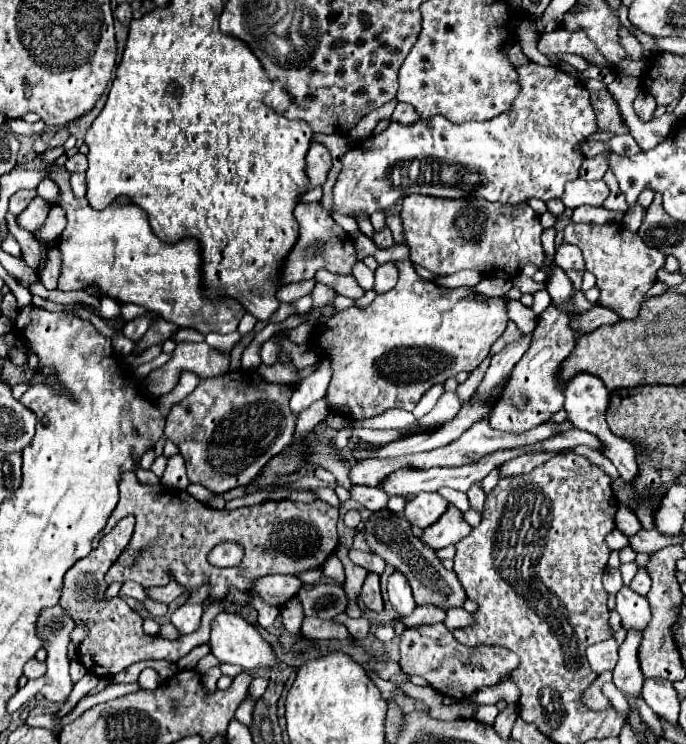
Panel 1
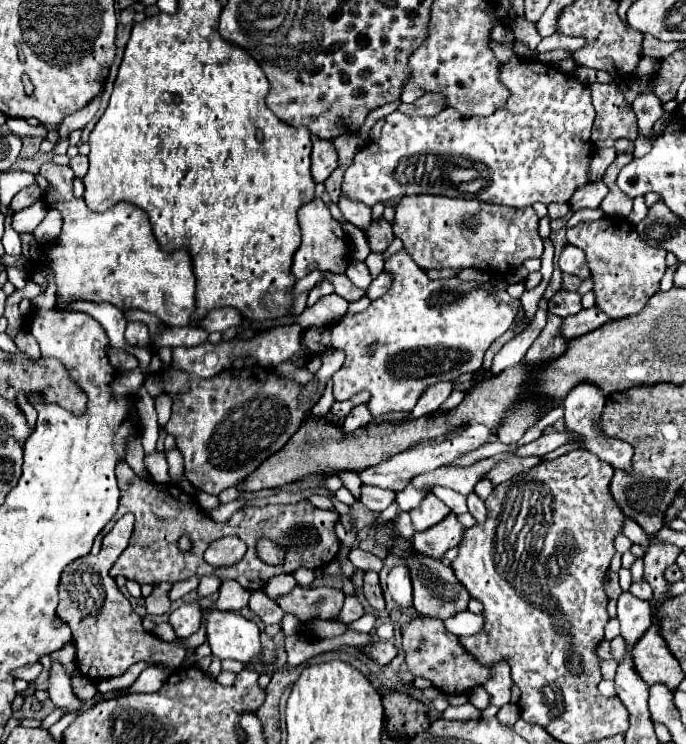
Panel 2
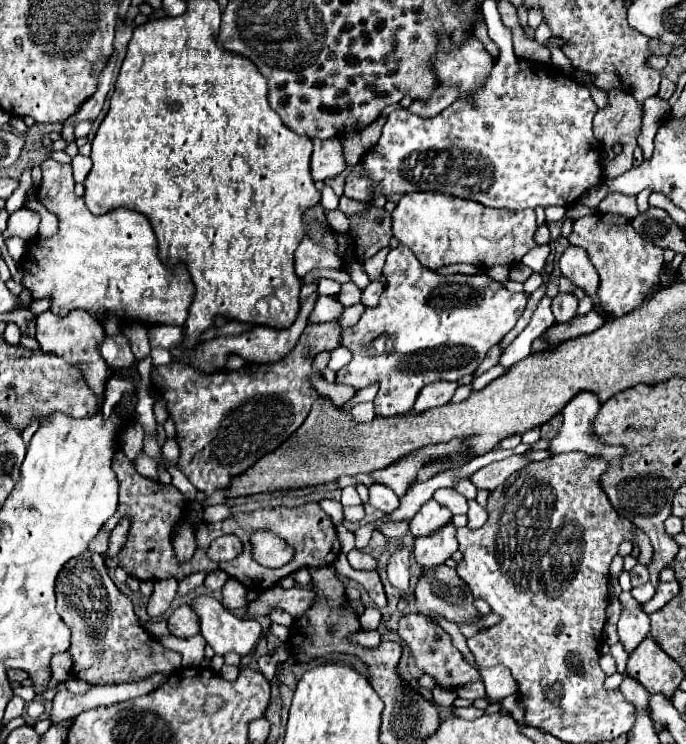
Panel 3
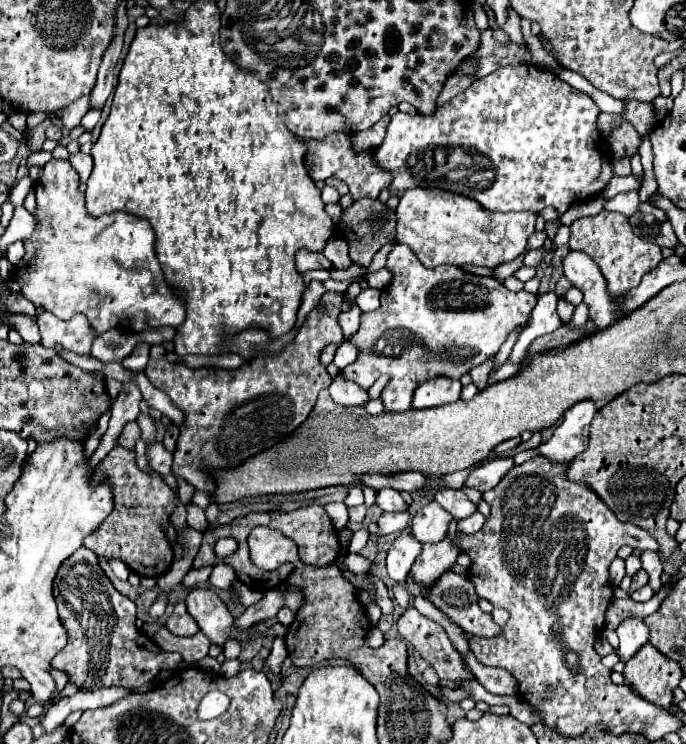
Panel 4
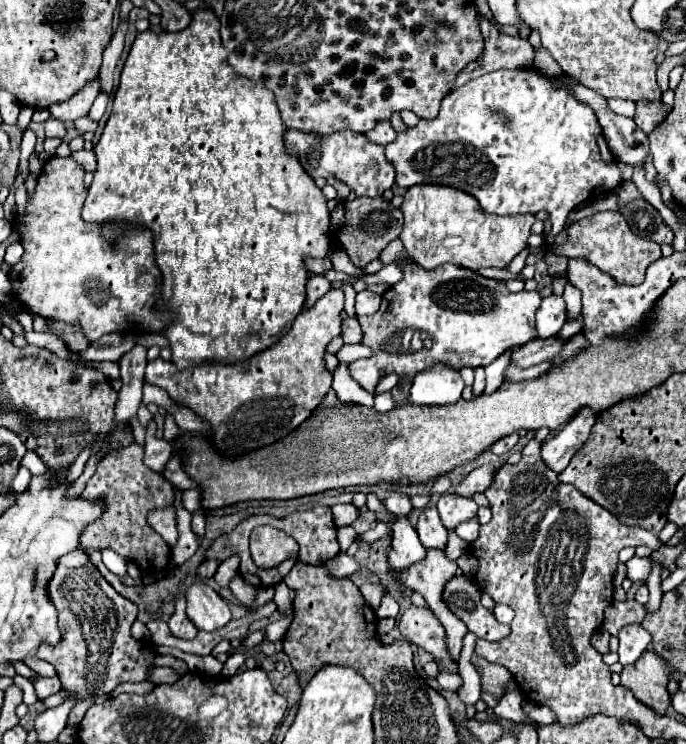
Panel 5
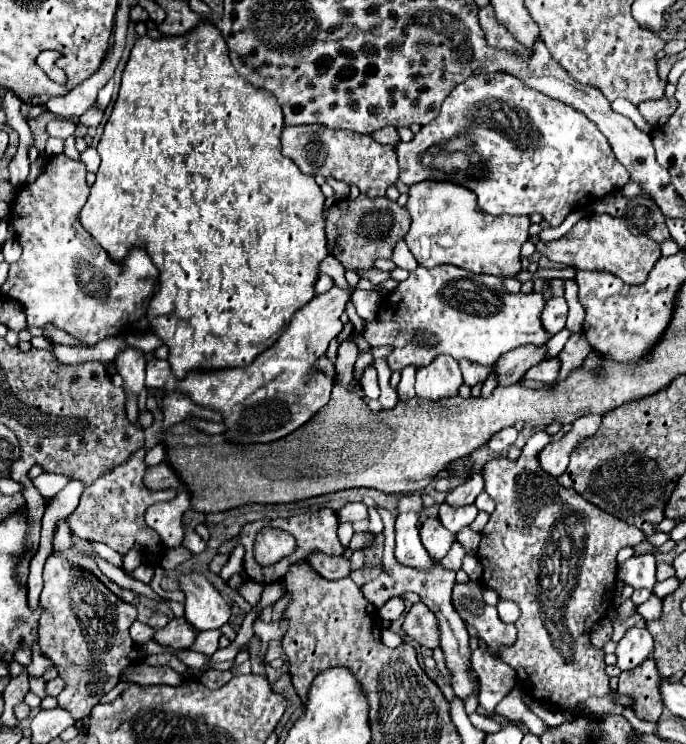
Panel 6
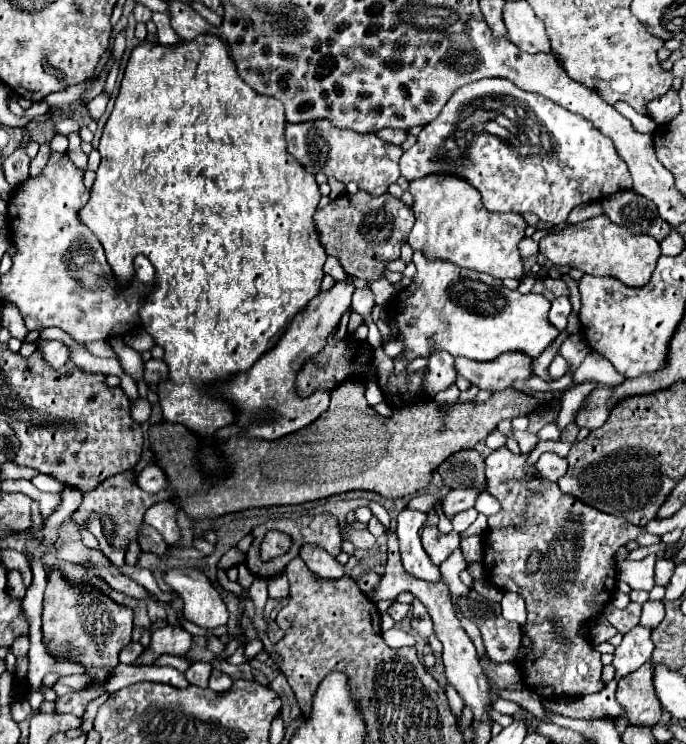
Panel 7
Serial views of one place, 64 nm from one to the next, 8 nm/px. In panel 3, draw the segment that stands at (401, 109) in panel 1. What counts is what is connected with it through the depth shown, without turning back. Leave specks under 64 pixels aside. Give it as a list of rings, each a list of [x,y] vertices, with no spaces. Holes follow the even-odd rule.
[[[438,86],[432,94],[432,98],[428,102],[414,102],[410,106],[410,112],[418,114],[418,116],[436,116],[440,110],[444,110],[448,104],[452,104],[456,98],[460,96],[460,90],[458,86]]]

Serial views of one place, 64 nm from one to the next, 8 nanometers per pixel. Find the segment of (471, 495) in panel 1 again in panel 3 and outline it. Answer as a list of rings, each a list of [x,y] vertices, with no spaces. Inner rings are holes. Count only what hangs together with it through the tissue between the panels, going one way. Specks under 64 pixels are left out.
[[[472,500],[470,502],[470,510],[468,510],[468,528],[480,528],[484,522],[486,522],[486,510],[476,502],[476,500]]]

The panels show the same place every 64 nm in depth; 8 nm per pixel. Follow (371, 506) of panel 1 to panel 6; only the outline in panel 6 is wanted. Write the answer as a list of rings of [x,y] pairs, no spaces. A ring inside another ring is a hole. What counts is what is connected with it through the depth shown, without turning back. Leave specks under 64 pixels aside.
[[[412,494],[412,496],[404,496],[404,498],[400,498],[396,510],[398,510],[398,512],[410,512],[410,510],[420,512],[422,508],[424,508],[422,496],[420,496],[420,494]]]

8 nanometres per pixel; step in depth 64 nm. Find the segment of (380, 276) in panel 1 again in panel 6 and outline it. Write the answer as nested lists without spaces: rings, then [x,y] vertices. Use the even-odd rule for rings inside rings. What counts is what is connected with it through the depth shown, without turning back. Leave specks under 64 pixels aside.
[[[356,288],[352,292],[352,304],[358,312],[358,316],[366,322],[374,320],[376,318],[376,312],[380,308],[380,296],[376,292],[366,292],[366,290],[360,290]]]

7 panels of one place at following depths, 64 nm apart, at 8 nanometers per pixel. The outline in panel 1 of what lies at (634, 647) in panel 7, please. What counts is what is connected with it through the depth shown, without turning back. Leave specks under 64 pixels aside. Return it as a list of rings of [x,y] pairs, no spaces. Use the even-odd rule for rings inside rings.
[[[624,586],[616,594],[616,612],[622,618],[622,626],[626,630],[644,630],[650,622],[650,606],[648,600],[636,592],[632,592],[628,586]]]

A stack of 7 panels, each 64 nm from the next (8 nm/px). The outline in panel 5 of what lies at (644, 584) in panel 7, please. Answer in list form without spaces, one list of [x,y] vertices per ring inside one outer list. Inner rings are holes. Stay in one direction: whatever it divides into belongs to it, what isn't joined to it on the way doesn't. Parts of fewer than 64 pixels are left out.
[[[630,558],[626,562],[626,578],[630,582],[646,582],[648,576],[650,576],[650,570],[652,570],[652,560],[650,558]]]

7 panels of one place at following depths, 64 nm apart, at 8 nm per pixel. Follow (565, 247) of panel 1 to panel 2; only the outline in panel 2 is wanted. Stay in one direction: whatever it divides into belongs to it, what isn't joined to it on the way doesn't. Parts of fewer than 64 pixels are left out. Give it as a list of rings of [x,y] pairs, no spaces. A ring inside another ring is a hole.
[[[566,246],[560,254],[560,260],[558,260],[558,266],[564,274],[570,274],[570,276],[578,276],[580,280],[588,280],[592,276],[588,264],[586,264],[586,258],[584,258],[584,252],[576,246]]]

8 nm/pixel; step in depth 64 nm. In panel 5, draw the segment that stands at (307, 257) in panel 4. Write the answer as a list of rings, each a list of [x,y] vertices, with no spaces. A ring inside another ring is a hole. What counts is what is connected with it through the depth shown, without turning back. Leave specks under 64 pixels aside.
[[[306,258],[306,266],[308,266],[308,270],[310,270],[312,274],[324,274],[324,272],[332,270],[330,258],[320,258],[320,260],[316,260],[316,258]]]

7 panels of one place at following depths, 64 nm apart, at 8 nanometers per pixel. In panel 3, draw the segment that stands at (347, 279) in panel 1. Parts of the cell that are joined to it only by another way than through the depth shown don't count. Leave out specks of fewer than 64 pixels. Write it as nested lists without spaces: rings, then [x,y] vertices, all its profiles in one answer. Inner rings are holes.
[[[346,282],[346,284],[342,284],[342,290],[340,290],[340,294],[338,294],[338,300],[340,302],[344,302],[344,304],[358,304],[360,302],[360,288],[354,284],[354,282]]]

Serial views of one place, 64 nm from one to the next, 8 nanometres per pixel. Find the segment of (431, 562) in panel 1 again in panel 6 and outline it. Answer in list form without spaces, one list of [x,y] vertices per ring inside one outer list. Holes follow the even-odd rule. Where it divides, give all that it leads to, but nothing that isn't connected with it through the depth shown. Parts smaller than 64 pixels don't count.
[[[478,582],[456,584],[452,602],[460,618],[474,626],[480,634],[480,640],[496,654],[506,646],[516,642],[516,628],[514,624],[506,624],[498,618],[496,606],[488,606],[482,600],[482,588]]]

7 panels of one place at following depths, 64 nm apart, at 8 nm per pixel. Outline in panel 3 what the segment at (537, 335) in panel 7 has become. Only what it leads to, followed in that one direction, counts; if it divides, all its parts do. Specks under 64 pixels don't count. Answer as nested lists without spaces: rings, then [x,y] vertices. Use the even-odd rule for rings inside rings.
[[[400,244],[398,248],[390,250],[384,266],[384,274],[388,276],[388,284],[380,296],[380,304],[376,308],[364,310],[362,318],[354,328],[346,328],[342,332],[342,346],[346,346],[354,358],[348,366],[338,370],[336,382],[348,384],[356,390],[366,388],[374,382],[380,382],[378,396],[374,400],[377,416],[395,416],[410,412],[414,406],[414,400],[418,392],[436,380],[460,380],[466,374],[472,374],[488,350],[496,346],[518,322],[522,316],[526,304],[528,304],[528,294],[512,294],[508,292],[500,282],[492,280],[486,274],[480,276],[464,276],[464,274],[450,274],[442,276],[438,272],[432,272],[424,268],[414,252],[410,248],[404,248]],[[384,338],[386,342],[392,340],[392,350],[376,350],[376,340]]]

